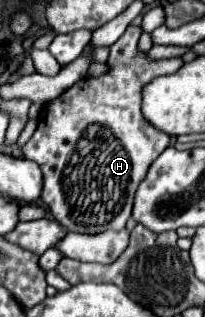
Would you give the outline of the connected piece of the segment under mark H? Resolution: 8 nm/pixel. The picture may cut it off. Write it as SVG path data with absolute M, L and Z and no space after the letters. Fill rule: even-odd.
M129 25L123 37L119 37L111 45L109 55L109 73L97 79L83 79L69 91L64 91L59 99L47 103L47 115L45 107L41 113L39 129L33 133L33 137L23 145L25 159L35 161L43 171L43 191L41 201L49 205L49 211L53 217L67 229L75 233L101 233L107 229L123 229L127 219L131 217L133 209L133 197L139 187L139 183L145 179L149 165L169 147L169 135L155 129L141 113L141 93L143 87L161 75L175 73L183 61L179 59L163 59L163 61L149 61L143 53L137 53L137 39L141 35L141 27ZM77 95L87 95L87 103L79 113L65 111L69 109L69 103Z

